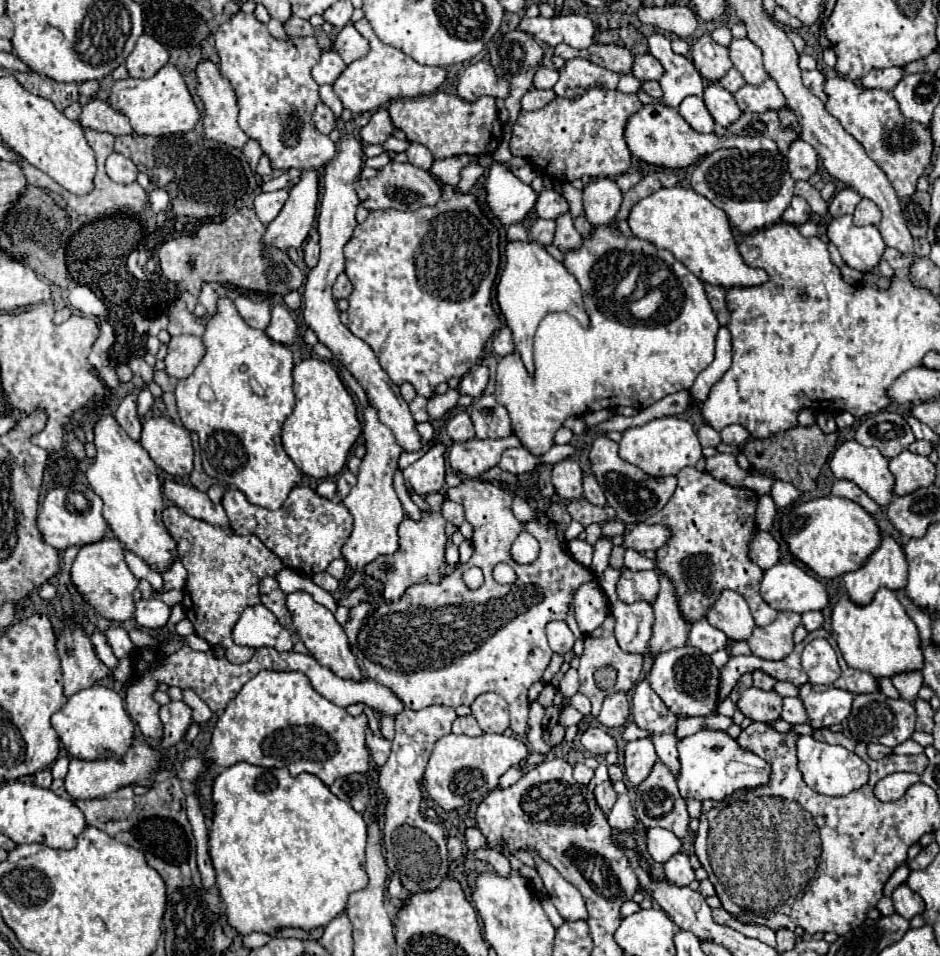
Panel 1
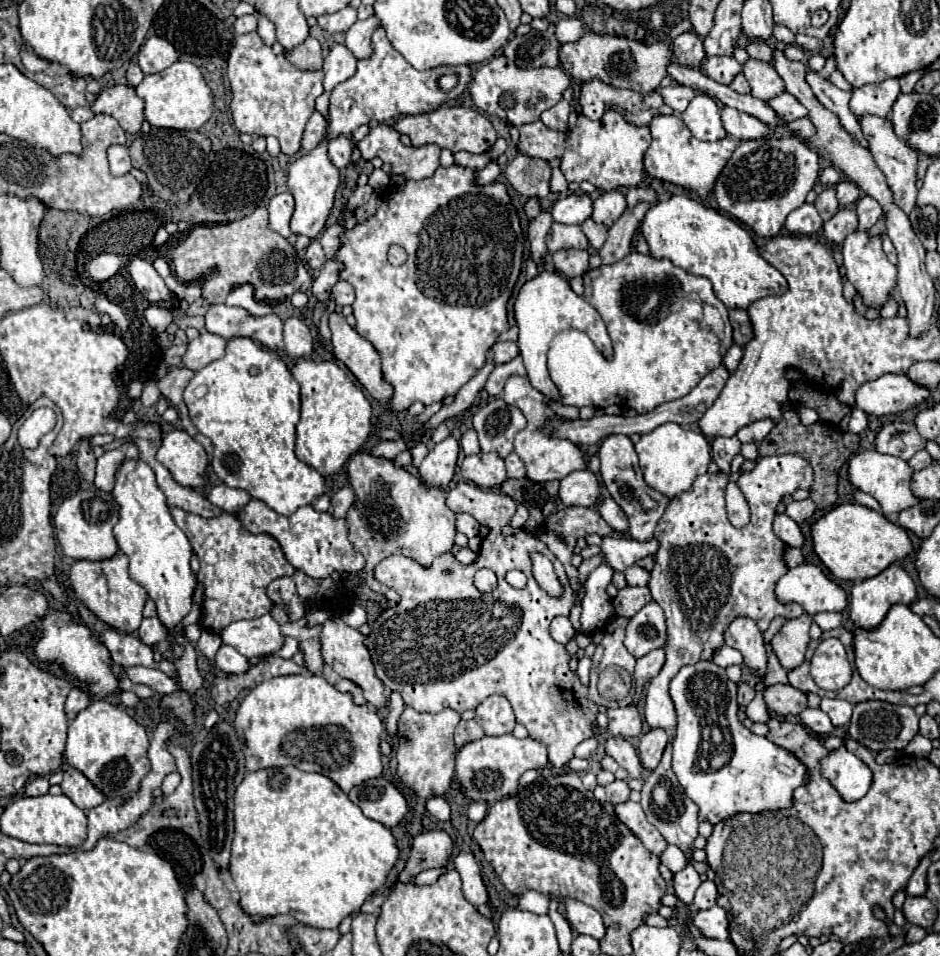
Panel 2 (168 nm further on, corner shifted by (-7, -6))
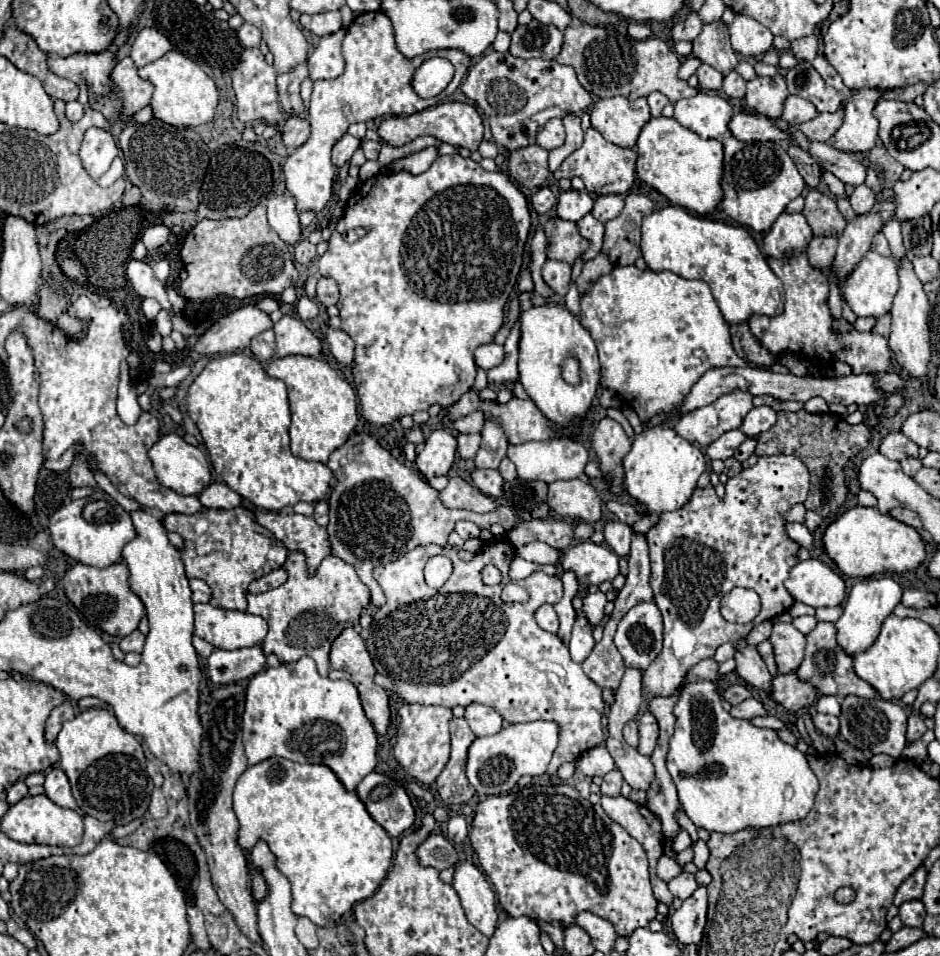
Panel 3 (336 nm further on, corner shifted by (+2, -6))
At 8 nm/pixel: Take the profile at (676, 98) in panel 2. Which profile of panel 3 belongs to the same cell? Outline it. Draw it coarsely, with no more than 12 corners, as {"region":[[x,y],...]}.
{"region":[[652,93],[648,97],[652,117],[660,117],[666,103],[666,95]]}

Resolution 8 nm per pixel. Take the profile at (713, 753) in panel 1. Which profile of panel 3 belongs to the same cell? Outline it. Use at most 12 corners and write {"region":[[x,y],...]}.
{"region":[[712,681],[680,689],[668,771],[696,827],[804,819],[818,779]]}

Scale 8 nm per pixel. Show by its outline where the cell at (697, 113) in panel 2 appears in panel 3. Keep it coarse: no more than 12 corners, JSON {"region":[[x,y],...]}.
{"region":[[718,93],[674,103],[674,119],[702,139],[730,131],[732,105]]}

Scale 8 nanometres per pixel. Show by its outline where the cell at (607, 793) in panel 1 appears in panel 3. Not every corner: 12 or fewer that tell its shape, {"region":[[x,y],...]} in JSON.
{"region":[[618,769],[604,775],[602,795],[618,797],[624,779]]}

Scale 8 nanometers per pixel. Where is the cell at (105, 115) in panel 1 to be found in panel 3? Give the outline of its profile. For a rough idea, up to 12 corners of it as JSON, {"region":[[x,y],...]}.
{"region":[[130,57],[112,81],[124,97],[124,121],[150,103],[154,87]]}

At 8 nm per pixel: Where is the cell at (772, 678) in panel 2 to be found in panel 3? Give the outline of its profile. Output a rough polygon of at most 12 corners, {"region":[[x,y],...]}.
{"region":[[770,641],[760,643],[760,657],[764,659],[768,671],[776,675],[774,651]]}

